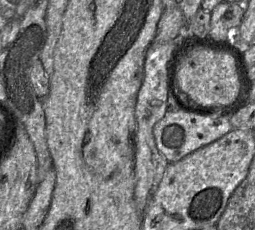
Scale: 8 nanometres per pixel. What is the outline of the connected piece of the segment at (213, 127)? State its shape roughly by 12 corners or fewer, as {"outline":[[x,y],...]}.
{"outline":[[178,108],[154,126],[174,163],[233,130],[232,115]]}

